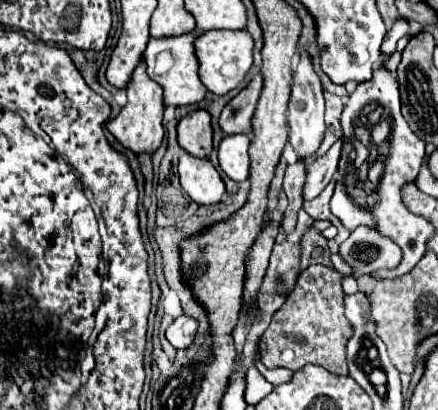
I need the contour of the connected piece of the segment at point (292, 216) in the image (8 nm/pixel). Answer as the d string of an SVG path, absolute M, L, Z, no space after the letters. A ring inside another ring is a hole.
M298 159L296 163L288 165L286 169L286 177L284 177L284 193L290 201L288 209L286 209L286 219L282 221L282 227L286 229L286 233L290 233L296 225L296 211L302 207L304 199L302 199L302 187L306 181L306 161Z

